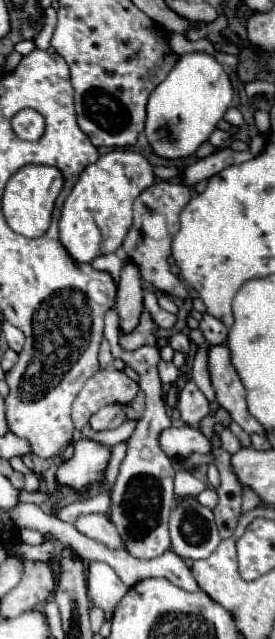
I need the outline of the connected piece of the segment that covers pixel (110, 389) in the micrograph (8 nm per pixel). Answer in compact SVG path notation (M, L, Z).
M106 368L98 370L80 390L72 404L72 420L76 428L82 428L94 412L98 412L106 404L132 404L136 398L138 384L128 378L124 372Z

